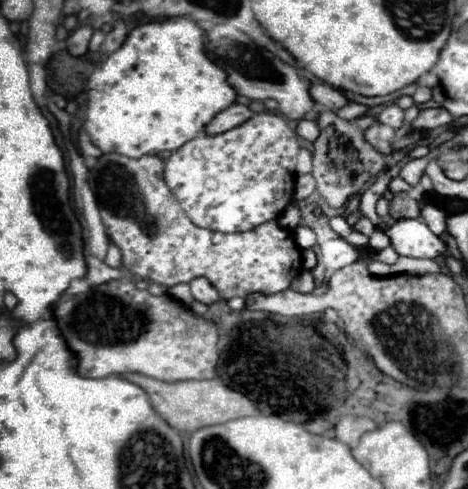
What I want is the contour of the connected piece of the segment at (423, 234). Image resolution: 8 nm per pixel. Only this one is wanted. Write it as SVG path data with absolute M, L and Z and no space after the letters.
M393 218L383 232L399 256L437 258L447 252L447 244L419 218Z

